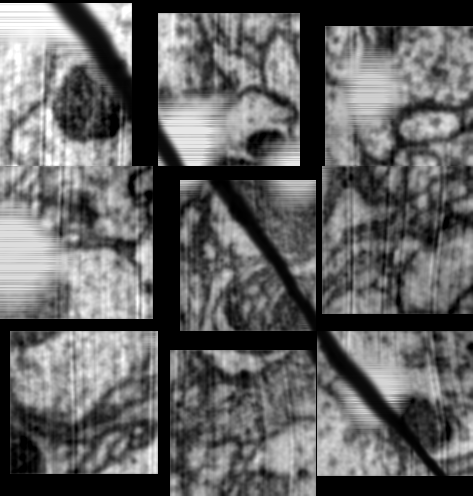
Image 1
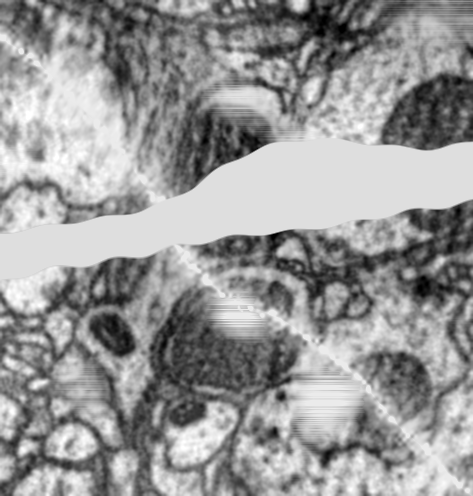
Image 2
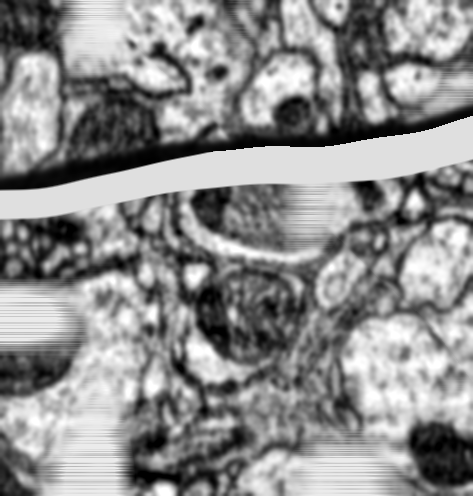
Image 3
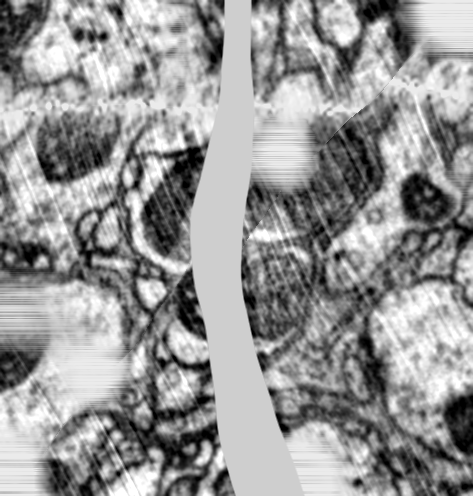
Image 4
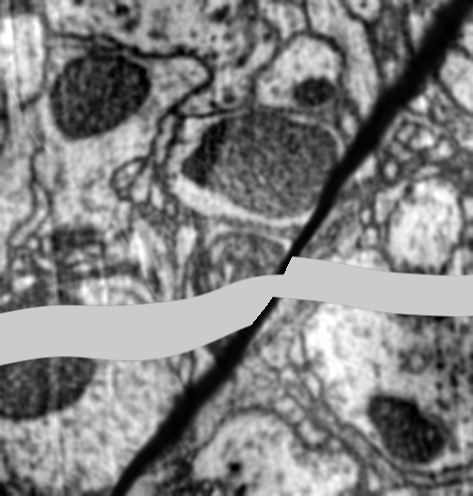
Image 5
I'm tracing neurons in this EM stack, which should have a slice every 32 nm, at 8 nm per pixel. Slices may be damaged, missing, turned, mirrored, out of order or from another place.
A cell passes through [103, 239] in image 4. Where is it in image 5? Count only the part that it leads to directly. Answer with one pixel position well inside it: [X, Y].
[139, 188]

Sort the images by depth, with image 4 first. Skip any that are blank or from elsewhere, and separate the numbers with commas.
4, 2, 3, 5, 1

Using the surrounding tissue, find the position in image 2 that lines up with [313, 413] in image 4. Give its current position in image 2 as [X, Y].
[184, 20]

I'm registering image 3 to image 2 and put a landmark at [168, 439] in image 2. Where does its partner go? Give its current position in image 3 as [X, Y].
[314, 81]

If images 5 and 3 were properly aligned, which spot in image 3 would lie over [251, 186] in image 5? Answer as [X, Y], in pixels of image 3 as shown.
[265, 223]

